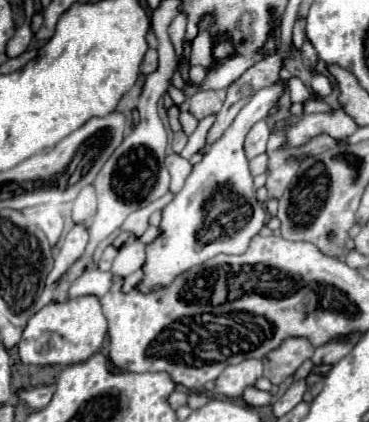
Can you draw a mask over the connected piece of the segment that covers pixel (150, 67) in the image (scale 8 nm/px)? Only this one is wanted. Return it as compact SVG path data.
M147 50L145 58L143 58L143 64L141 64L141 74L147 76L147 72L155 72L157 70L157 52L155 50Z

